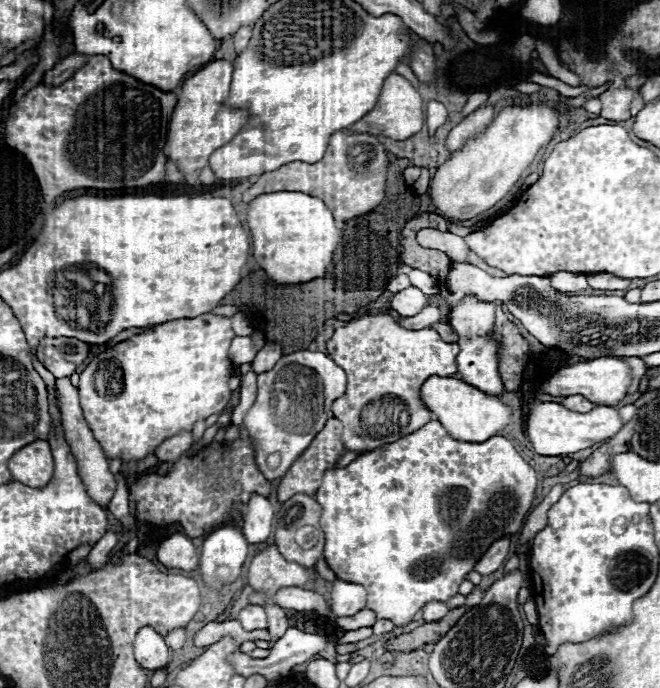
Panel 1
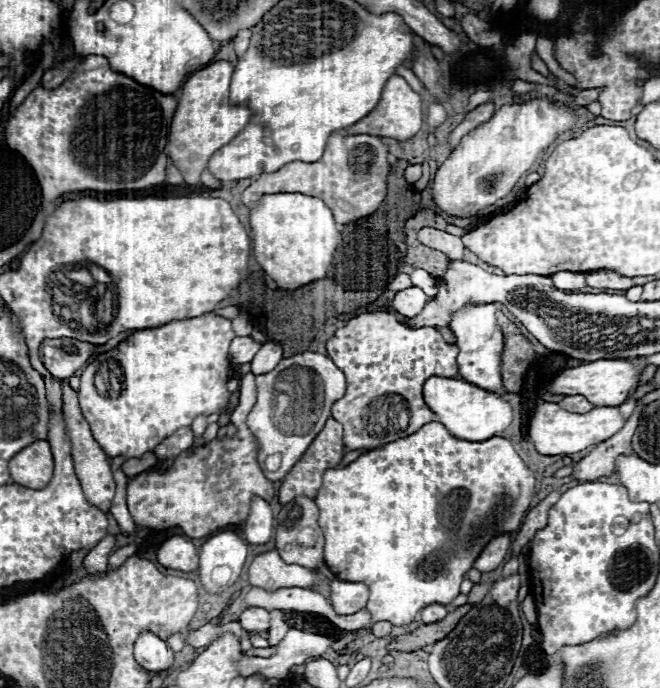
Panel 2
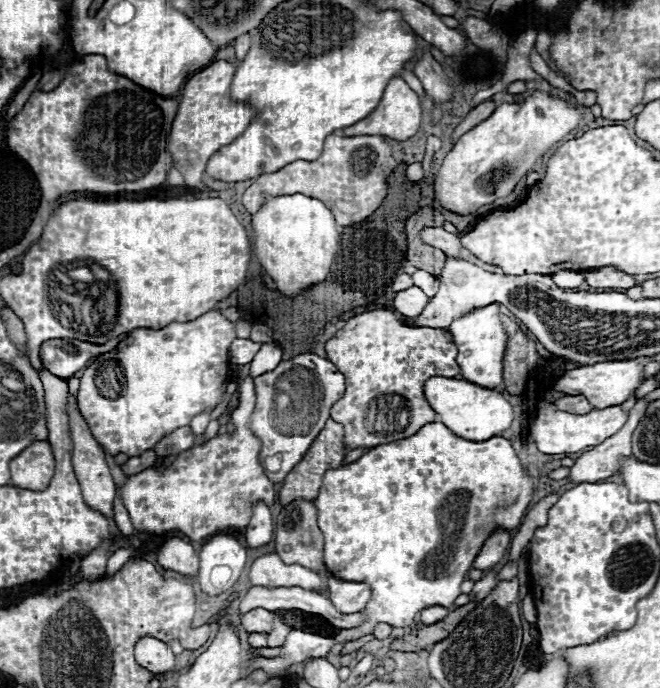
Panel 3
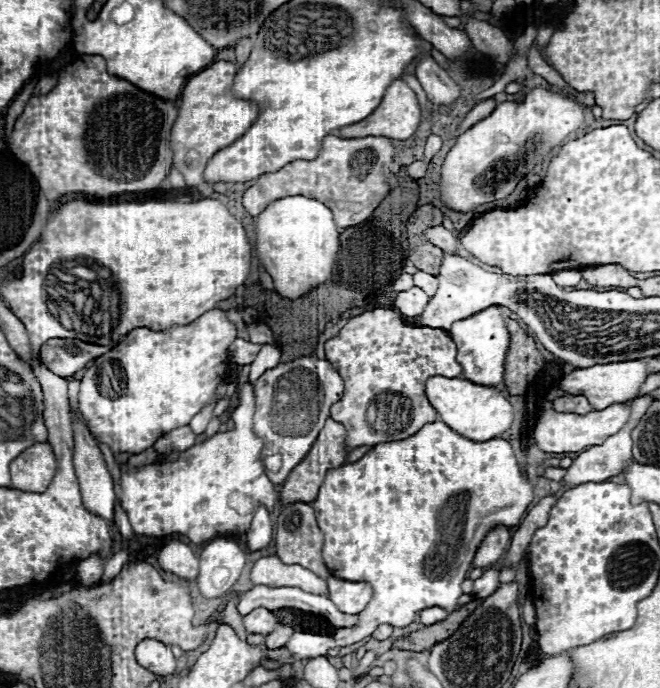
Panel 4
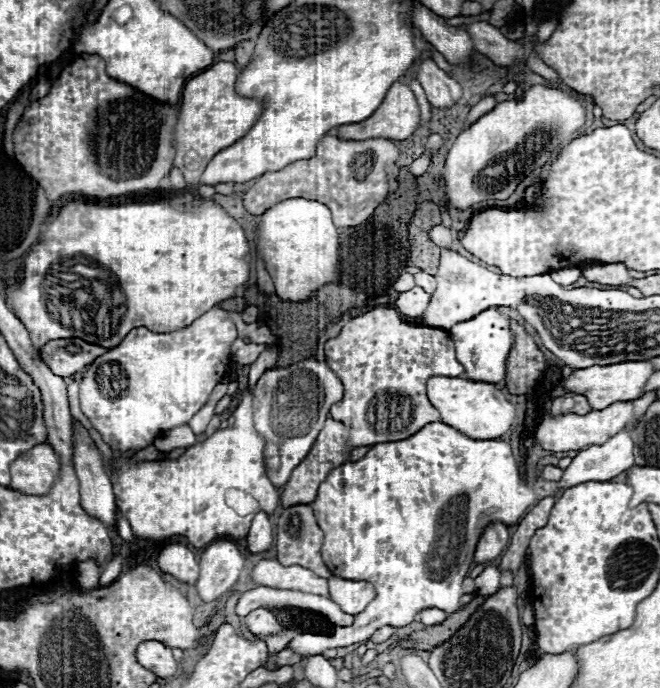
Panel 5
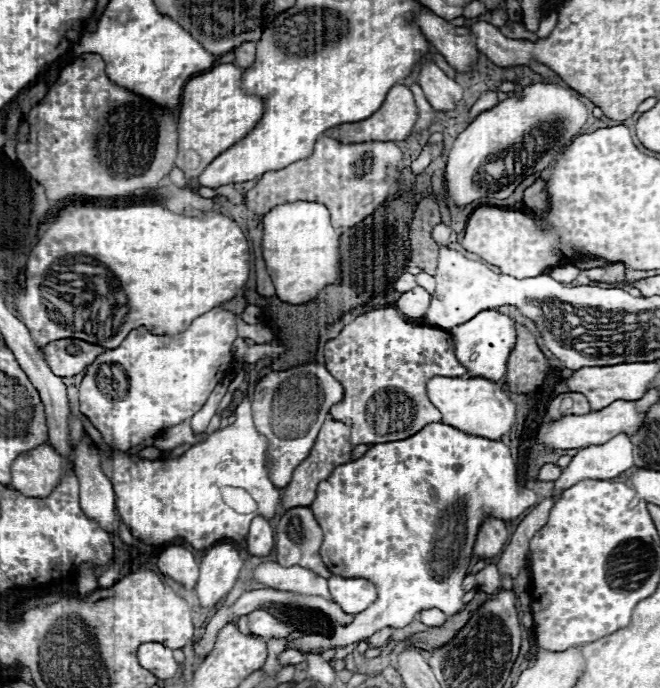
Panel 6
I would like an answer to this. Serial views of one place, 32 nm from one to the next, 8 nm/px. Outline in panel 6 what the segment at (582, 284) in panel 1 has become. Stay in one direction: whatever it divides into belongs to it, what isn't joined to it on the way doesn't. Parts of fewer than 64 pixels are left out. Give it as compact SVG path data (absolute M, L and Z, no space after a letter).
M566 264L566 266L558 266L552 270L552 278L558 282L572 282L578 276L578 268L574 264Z

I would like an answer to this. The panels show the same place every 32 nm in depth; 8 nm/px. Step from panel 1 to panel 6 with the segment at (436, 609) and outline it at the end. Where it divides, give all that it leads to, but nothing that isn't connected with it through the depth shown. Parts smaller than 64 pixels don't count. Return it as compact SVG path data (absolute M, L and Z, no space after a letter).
M432 608L432 610L420 612L420 622L426 624L428 628L438 628L438 626L442 626L446 622L446 616L444 616L444 612Z

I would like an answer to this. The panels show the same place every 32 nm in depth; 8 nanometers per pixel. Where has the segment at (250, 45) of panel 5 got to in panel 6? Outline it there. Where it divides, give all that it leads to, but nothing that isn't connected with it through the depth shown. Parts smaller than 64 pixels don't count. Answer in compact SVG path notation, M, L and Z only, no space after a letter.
M242 44L240 48L234 50L234 54L236 54L236 60L238 60L238 66L246 70L256 60L256 44Z

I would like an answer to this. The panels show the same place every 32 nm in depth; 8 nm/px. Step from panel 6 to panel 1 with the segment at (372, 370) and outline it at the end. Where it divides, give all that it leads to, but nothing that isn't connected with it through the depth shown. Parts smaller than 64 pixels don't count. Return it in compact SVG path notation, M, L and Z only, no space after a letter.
M366 314L338 328L328 342L328 352L348 376L346 394L332 404L334 418L344 424L344 448L352 452L368 452L400 440L396 434L400 434L408 422L410 428L406 428L406 436L434 420L434 414L420 400L420 388L430 376L456 374L456 356L460 348L458 344L444 342L434 328L406 330L398 326L390 314Z

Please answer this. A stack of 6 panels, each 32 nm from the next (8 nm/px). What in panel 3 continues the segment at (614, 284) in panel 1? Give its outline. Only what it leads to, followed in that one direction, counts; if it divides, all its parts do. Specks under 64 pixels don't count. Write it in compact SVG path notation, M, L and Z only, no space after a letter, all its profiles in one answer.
M612 266L586 270L584 278L594 288L630 288L636 284L632 276L620 272L618 268L612 268Z

